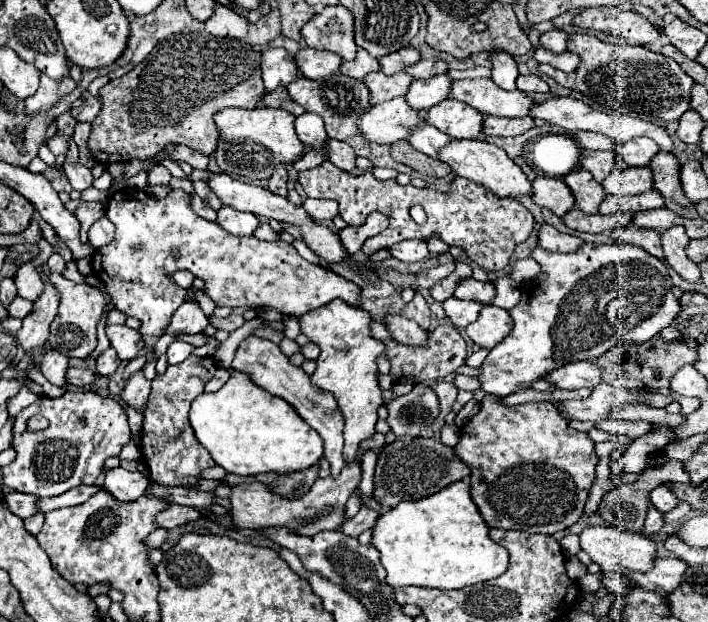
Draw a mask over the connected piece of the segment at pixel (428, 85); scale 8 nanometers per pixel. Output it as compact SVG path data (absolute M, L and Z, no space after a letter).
M447 73L433 75L427 81L425 79L413 81L405 99L407 99L407 103L411 103L411 107L429 109L449 97L451 83L453 83L453 79Z

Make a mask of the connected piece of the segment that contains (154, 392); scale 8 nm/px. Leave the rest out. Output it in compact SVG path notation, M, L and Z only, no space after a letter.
M191 355L183 363L169 365L163 375L155 375L151 381L151 395L141 431L141 451L143 461L151 473L151 481L159 485L197 487L201 473L209 467L215 467L215 461L195 439L193 427L189 423L191 401L203 393L205 383L213 377L215 371L217 363L211 357Z

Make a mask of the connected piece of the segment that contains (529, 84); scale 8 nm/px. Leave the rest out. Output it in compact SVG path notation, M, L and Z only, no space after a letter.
M519 75L517 89L525 91L525 93L547 93L549 85L539 75Z

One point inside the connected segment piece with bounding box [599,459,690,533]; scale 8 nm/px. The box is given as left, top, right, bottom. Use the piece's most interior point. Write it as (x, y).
(625, 507)

